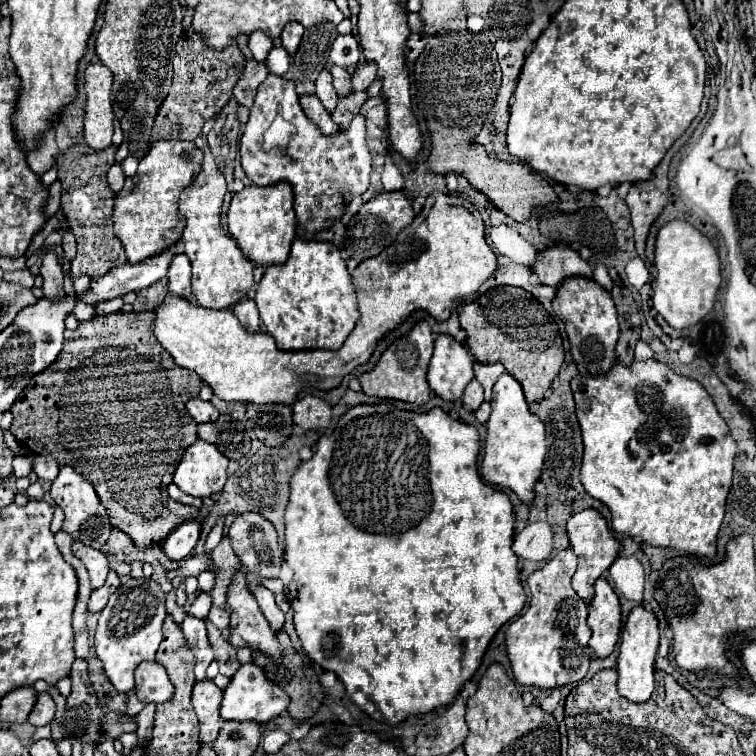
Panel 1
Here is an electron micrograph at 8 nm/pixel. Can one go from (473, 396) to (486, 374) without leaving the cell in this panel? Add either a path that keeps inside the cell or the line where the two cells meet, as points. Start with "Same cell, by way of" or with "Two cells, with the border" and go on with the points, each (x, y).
Two cells, with the border (474, 377), (481, 383), (481, 386), (483, 386), (484, 388), (484, 400)

